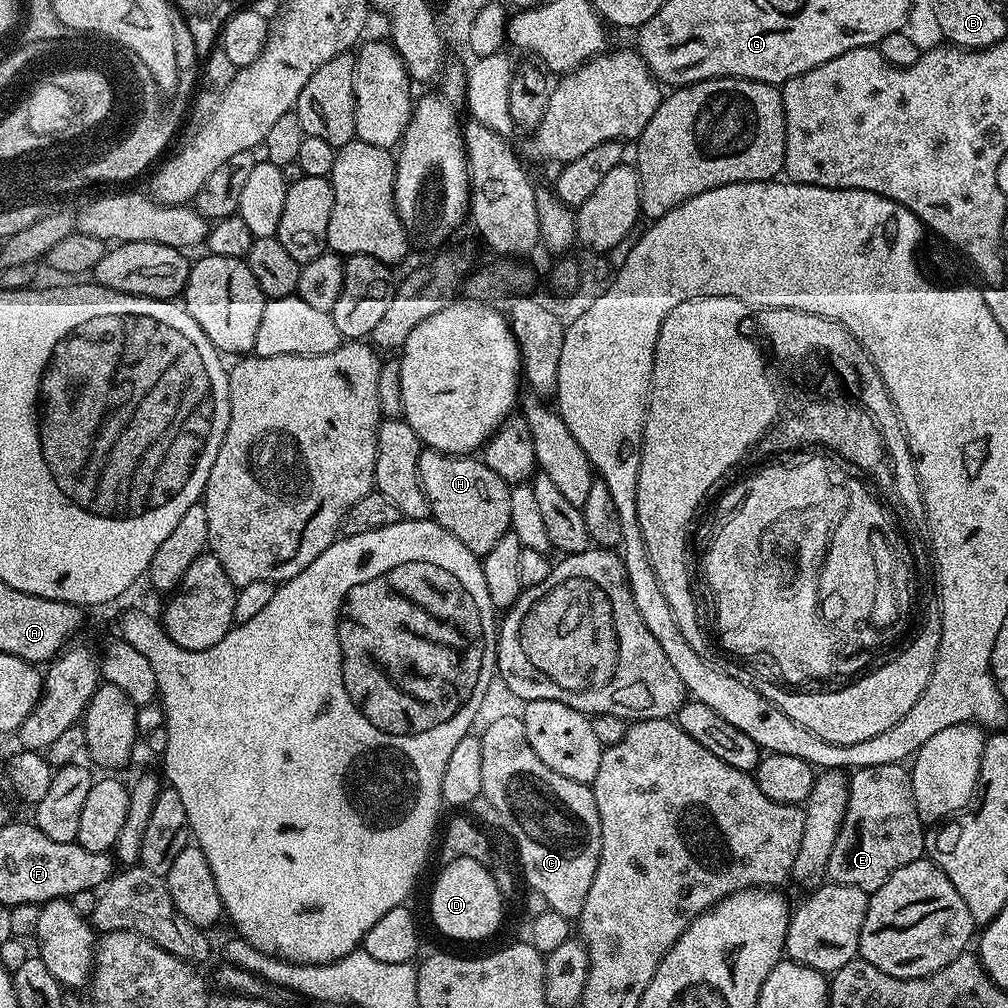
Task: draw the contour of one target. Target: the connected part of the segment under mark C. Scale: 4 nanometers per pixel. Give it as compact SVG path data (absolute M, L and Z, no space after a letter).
M519 715L500 716L490 721L479 737L482 742L482 796L508 823L508 832L516 839L520 864L528 879L527 887L542 894L551 911L569 918L579 917L582 906L586 906L586 894L590 894L590 882L594 882L602 850L602 826L591 787L570 778L562 778L562 774L554 774L554 770L550 770L550 766L546 766L546 762L534 754L526 738L524 721Z

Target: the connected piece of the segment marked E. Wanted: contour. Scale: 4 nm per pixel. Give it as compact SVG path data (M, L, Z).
M903 763L855 769L848 776L848 801L838 836L834 838L834 850L830 850L827 879L834 884L858 886L858 890L869 894L878 891L894 870L925 855L924 828L925 821L920 819L912 797L912 774Z

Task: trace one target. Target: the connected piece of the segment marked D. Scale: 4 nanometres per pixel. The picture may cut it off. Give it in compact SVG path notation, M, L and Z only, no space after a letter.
M458 858L443 865L440 877L432 888L432 920L444 936L452 940L484 940L500 928L500 919L504 916L504 900L500 897L500 888L494 877L488 873L488 864L480 864L474 858Z

